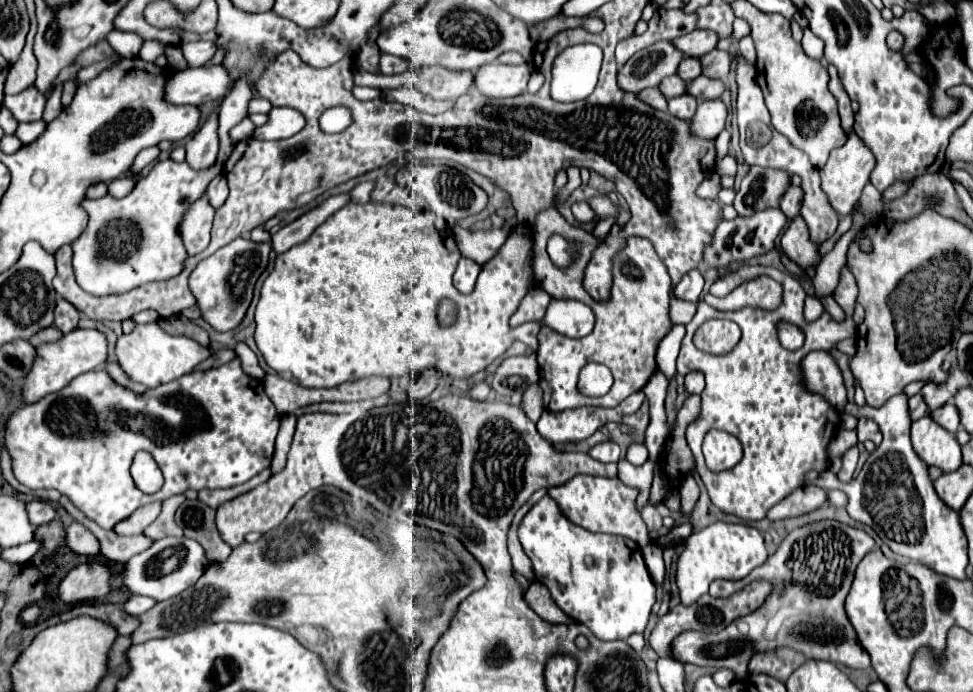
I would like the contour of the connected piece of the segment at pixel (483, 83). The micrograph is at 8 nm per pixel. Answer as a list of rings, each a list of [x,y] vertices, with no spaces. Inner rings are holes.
[[[490,62],[474,72],[474,88],[488,98],[514,98],[526,92],[528,78],[530,72],[526,64],[508,66]]]

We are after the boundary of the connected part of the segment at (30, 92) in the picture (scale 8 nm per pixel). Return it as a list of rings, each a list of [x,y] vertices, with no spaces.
[[[34,86],[26,88],[24,92],[20,92],[16,96],[4,98],[4,108],[8,108],[18,122],[42,120],[44,106],[46,106],[46,98]]]

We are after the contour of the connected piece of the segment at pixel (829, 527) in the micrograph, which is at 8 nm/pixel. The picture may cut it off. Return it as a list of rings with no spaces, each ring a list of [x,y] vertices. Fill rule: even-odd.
[[[814,522],[790,532],[780,548],[744,580],[738,582],[712,582],[709,594],[725,598],[754,580],[768,580],[772,592],[764,604],[746,616],[736,618],[722,632],[700,634],[684,632],[674,640],[672,658],[684,664],[732,668],[736,676],[744,676],[748,662],[758,652],[776,648],[792,648],[810,660],[828,660],[850,668],[868,668],[870,656],[858,642],[848,614],[844,612],[844,600],[850,592],[854,570],[858,562],[874,548],[874,540],[860,528],[850,528],[840,522]],[[822,536],[822,548],[820,548]]]

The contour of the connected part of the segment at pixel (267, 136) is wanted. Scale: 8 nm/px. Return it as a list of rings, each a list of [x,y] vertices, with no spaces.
[[[272,108],[268,114],[268,122],[254,130],[256,140],[282,140],[298,134],[306,120],[304,116],[294,108]]]

